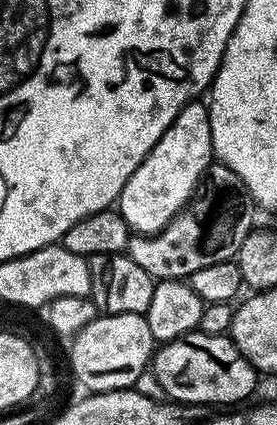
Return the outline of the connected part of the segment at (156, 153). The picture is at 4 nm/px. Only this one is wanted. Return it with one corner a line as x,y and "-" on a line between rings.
201,100
188,102
179,116
171,120
167,132
159,136
155,148
147,152
147,156
141,161
139,168
135,168
123,188
119,209
123,220
127,220
130,231
140,236
157,234
167,228
173,217
188,204
213,161
209,107

